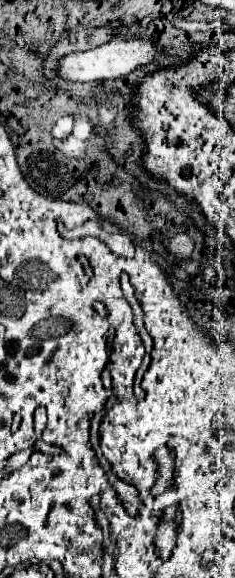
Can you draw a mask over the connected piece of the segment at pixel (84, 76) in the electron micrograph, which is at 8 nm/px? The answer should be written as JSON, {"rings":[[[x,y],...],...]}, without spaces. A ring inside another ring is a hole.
{"rings":[[[111,40],[107,44],[101,44],[99,48],[73,52],[59,58],[55,74],[67,82],[97,82],[97,80],[121,78],[133,72],[137,66],[153,62],[157,56],[159,56],[159,46],[155,46],[149,40]]]}

